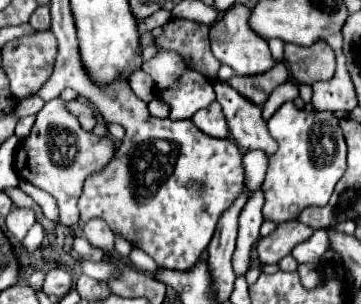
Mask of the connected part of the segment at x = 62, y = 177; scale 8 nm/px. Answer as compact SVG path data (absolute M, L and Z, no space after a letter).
M52 99L36 115L32 133L20 141L16 151L16 171L22 179L44 189L58 201L58 225L74 227L80 221L76 203L82 193L84 179L96 169L102 169L112 159L114 151L116 145L112 139L96 137L94 133L82 129L78 119L66 111L64 103L60 99Z

